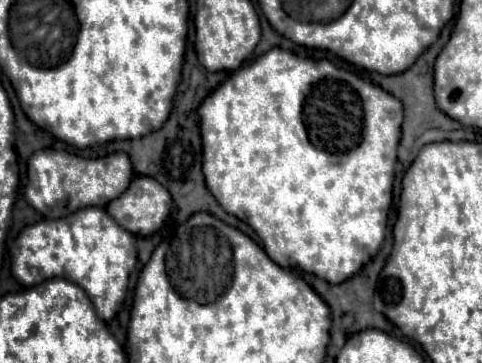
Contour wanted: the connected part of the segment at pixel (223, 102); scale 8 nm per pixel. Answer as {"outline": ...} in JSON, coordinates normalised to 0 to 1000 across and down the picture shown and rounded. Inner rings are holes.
{"outline":[[[568,129],[556,146],[539,152],[523,174],[498,185],[481,212],[473,212],[448,251],[440,251],[411,300],[415,317],[415,372],[419,372],[419,477],[436,532],[448,554],[494,603],[510,609],[544,658],[548,691],[564,719],[585,736],[622,736],[639,752],[660,758],[680,780],[710,780],[739,758],[755,725],[763,725],[788,686],[797,664],[797,636],[805,614],[805,576],[813,559],[813,493],[817,493],[817,455],[822,455],[822,405],[830,388],[830,344],[834,344],[834,284],[772,234],[743,207],[697,185],[680,163],[635,163],[618,157],[606,140]]]}

